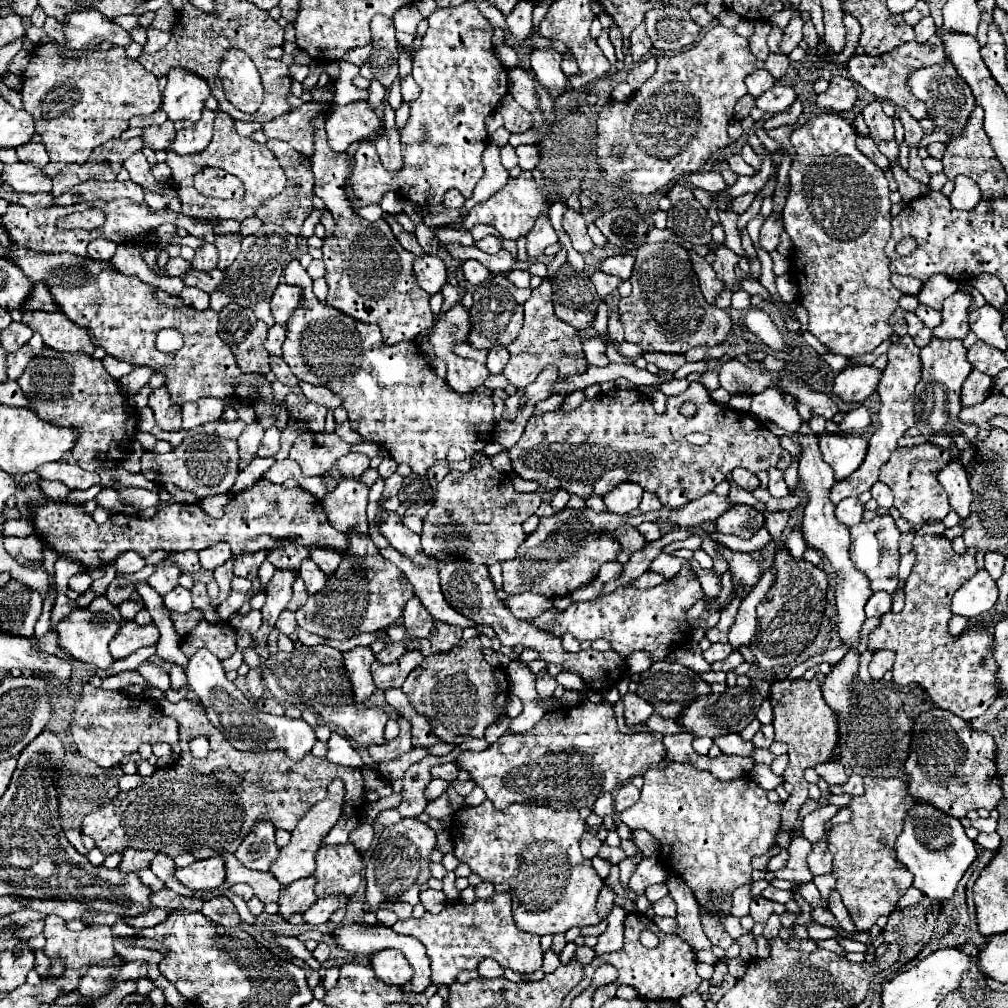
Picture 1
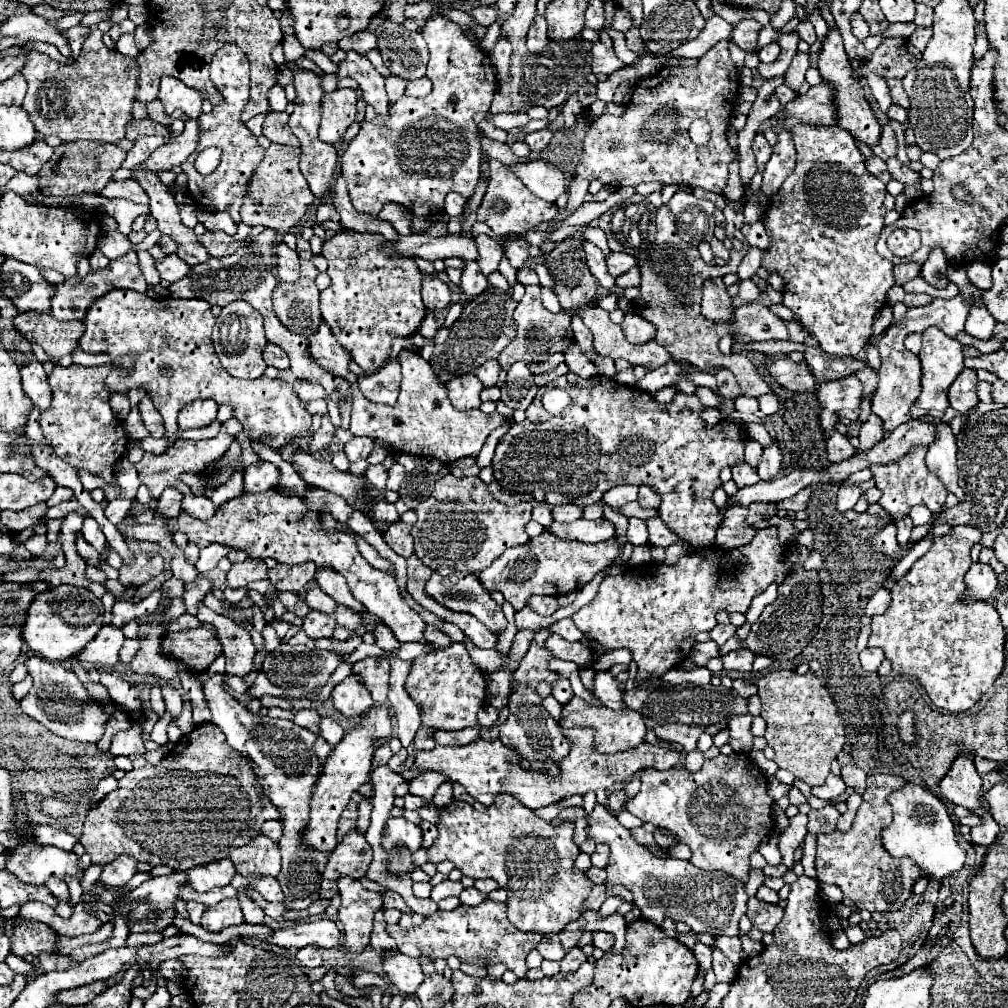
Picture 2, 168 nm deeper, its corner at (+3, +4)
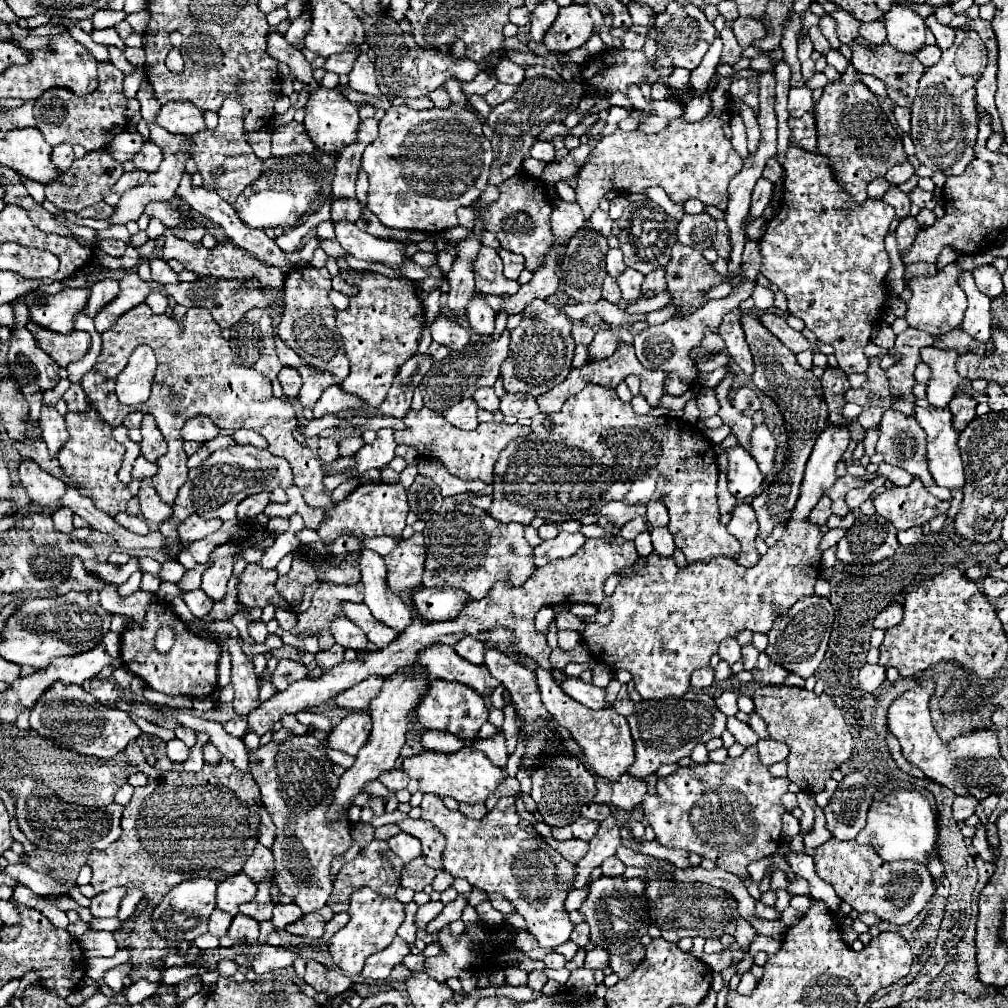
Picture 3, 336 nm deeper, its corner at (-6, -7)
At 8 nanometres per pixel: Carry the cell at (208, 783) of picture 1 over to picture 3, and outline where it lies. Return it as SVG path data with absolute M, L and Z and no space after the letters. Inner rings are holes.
M139 738L131 740L125 748L125 760L135 766L139 772L147 776L147 786L145 788L135 788L131 802L123 806L123 818L121 818L121 838L113 842L107 850L93 850L89 854L87 864L93 870L91 886L95 892L105 892L113 886L129 886L129 888L139 888L145 886L145 898L149 900L147 910L137 918L135 930L131 934L121 934L119 930L115 932L115 940L119 942L119 948L129 946L131 948L130 961L133 962L133 968L129 974L132 982L144 978L149 982L161 982L163 966L151 966L153 962L153 948L177 948L177 942L163 940L157 936L149 924L149 912L153 906L157 906L163 896L183 880L191 878L211 878L221 882L227 876L233 876L241 872L243 862L253 854L253 848L257 844L257 832L259 832L259 814L261 814L261 794L259 786L253 780L251 772L241 772L235 768L235 764L227 758L223 758L219 764L209 766L205 764L201 772L163 772L147 764L145 756L141 754Z

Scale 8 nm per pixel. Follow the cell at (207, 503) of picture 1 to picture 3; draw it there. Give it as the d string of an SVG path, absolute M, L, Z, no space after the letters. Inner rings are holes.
M193 514L193 516L189 516L185 522L179 524L177 532L179 532L181 542L195 542L195 540L201 540L201 538L213 534L215 530L219 530L221 524L223 524L223 522L221 522L219 518L207 520L207 518L201 518L201 516Z

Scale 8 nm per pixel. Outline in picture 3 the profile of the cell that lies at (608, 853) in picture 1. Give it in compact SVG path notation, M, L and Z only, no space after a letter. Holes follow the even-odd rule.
M611 856L611 858L607 858L607 860L601 864L601 870L603 870L605 876L615 878L615 876L621 876L621 874L625 872L625 864L623 864L617 856Z

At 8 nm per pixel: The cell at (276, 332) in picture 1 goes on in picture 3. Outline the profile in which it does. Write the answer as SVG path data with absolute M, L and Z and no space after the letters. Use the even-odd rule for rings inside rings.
M283 366L281 372L279 372L279 382L283 386L283 392L287 398L295 398L299 394L299 388L301 388L301 376L295 368L291 366Z

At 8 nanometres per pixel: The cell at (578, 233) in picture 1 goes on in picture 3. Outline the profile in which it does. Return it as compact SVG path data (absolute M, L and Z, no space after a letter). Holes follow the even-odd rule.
M607 276L607 278L603 280L603 298L609 300L609 302L613 302L613 304L619 304L619 302L621 302L619 286L617 286L617 282L615 282L613 276Z

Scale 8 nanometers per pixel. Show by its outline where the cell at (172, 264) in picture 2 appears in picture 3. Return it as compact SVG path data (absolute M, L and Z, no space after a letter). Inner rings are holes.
M153 258L151 260L151 278L155 280L155 282L159 282L159 284L177 284L179 282L179 278L177 278L177 274L169 268L169 264L165 262L165 260L161 260L161 258Z

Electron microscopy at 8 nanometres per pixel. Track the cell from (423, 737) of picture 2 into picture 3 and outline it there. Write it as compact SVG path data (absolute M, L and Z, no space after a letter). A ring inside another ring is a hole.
M425 730L421 736L421 746L423 750L435 750L435 752L443 752L443 754L453 754L457 750L461 750L465 746L463 740L455 738L453 734L447 732L439 732L439 730Z

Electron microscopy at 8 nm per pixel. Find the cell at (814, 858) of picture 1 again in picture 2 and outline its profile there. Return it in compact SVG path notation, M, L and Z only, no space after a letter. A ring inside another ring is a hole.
M826 805L822 809L812 809L808 813L808 831L810 833L832 833L836 831L836 821L840 813L834 805Z

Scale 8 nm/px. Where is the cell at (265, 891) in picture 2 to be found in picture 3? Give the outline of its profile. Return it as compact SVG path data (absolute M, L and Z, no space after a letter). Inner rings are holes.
M289 902L289 904L275 904L275 908L273 908L273 918L271 918L271 920L273 920L275 928L281 930L281 928L285 928L287 924L297 922L301 916L303 916L303 912L299 910L299 906L295 906L293 902Z

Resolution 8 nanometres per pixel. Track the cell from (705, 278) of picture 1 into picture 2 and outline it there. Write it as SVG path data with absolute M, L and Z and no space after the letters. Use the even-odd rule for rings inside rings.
M722 279L704 281L704 297L702 297L702 315L714 323L732 323L734 301L726 293L726 285Z

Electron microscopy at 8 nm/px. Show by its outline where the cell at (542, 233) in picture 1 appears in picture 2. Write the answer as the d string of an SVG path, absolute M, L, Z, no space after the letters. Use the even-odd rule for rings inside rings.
M508 241L504 247L504 255L514 269L520 269L528 259L528 243L526 241Z

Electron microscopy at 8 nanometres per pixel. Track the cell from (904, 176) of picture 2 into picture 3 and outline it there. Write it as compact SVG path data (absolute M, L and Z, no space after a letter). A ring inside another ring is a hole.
M917 186L917 188L915 188L915 190L911 190L907 196L909 196L909 200L911 200L913 204L917 204L919 208L934 210L936 206L936 200L931 193L932 192L925 192L925 190L921 190L921 188Z

